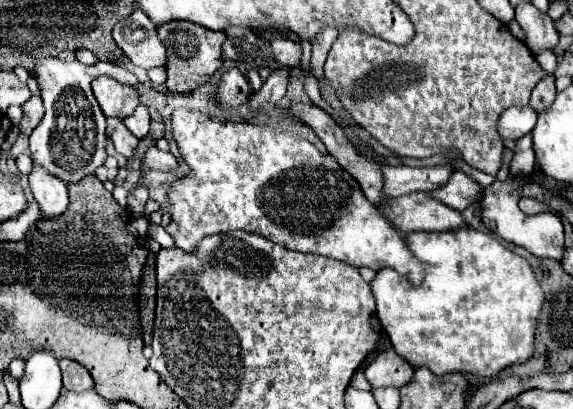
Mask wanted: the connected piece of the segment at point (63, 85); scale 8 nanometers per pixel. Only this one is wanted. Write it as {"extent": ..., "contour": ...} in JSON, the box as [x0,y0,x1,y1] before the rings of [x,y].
{"extent":[30,57,138,185],"contour":[[[48,57],[40,61],[34,69],[46,115],[42,123],[32,131],[30,135],[30,151],[32,161],[40,167],[44,167],[48,173],[60,177],[66,185],[74,185],[82,181],[86,175],[92,175],[104,161],[106,161],[106,117],[92,93],[90,83],[100,77],[114,77],[116,81],[124,85],[138,85],[136,75],[132,75],[126,67],[110,63],[110,61],[98,61],[94,65],[84,65],[80,61],[64,63],[56,57]]]}

